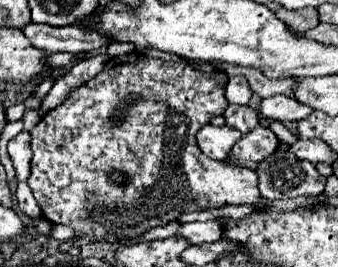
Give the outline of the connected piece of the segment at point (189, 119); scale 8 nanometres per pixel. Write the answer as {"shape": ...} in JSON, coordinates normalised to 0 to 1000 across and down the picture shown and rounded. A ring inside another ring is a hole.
{"shape":[[[417,199],[322,221],[287,288],[228,326],[186,393],[151,408],[92,483],[98,596],[92,670],[80,685],[127,790],[127,813],[151,835],[216,850],[222,880],[269,880],[358,910],[393,903],[417,873],[518,828],[530,805],[559,790],[713,760],[754,760],[766,783],[855,790],[944,760],[932,738],[778,753],[766,738],[754,640],[683,625],[666,603],[630,603],[589,566],[577,498],[630,438],[660,431],[678,393],[660,356],[666,311],[666,273],[595,273],[565,243],[453,221]],[[340,633],[376,640],[376,693],[340,693],[322,678],[317,655]]]}

